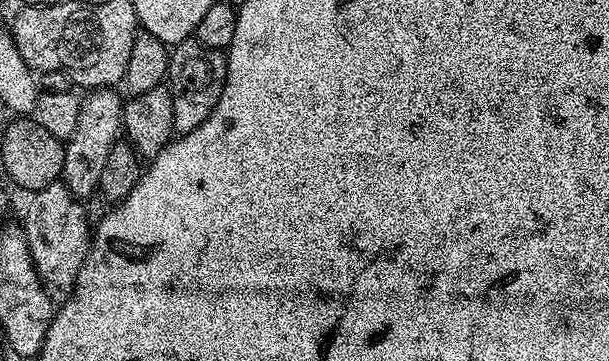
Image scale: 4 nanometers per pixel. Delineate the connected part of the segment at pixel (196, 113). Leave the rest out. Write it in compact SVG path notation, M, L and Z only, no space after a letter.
M195 37L171 47L166 85L172 94L172 128L177 135L194 132L194 128L214 112L214 104L218 104L218 96L222 96L227 75L225 51L206 48L206 44L197 42Z

